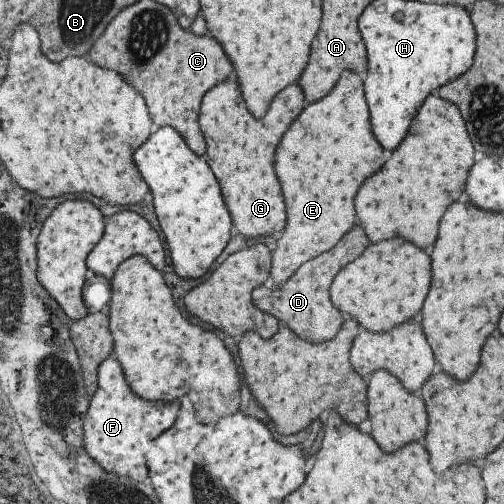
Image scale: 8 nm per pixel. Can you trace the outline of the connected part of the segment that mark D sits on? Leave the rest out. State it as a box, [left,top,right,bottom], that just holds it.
[251,226,367,342]

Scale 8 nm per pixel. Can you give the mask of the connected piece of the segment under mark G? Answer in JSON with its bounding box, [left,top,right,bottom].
[199,80,305,236]

